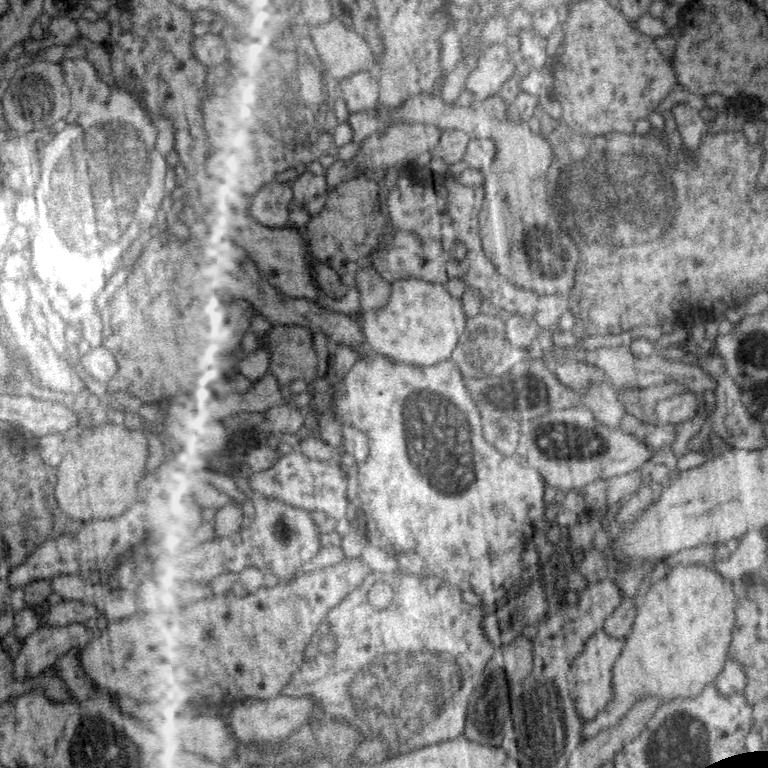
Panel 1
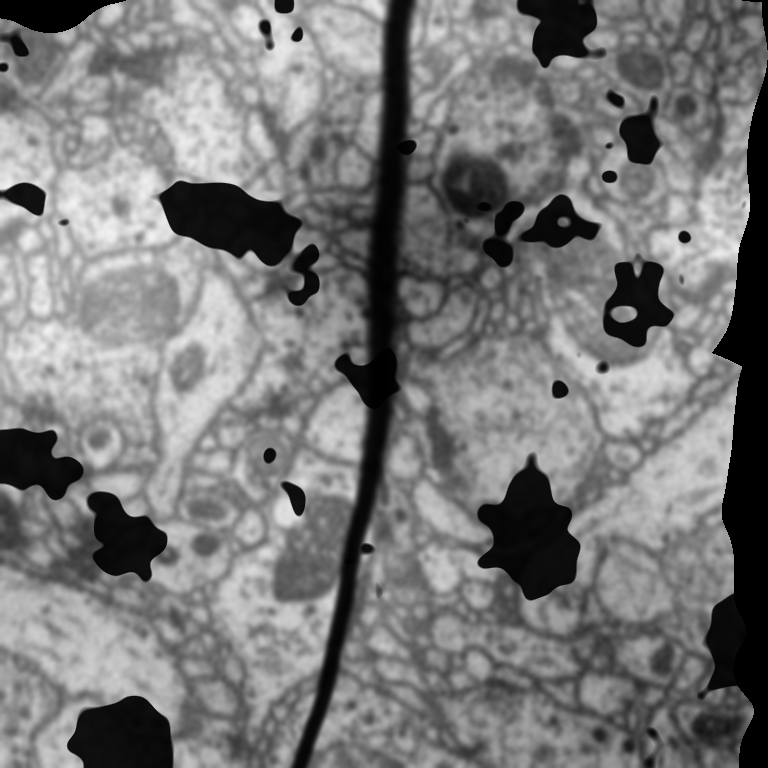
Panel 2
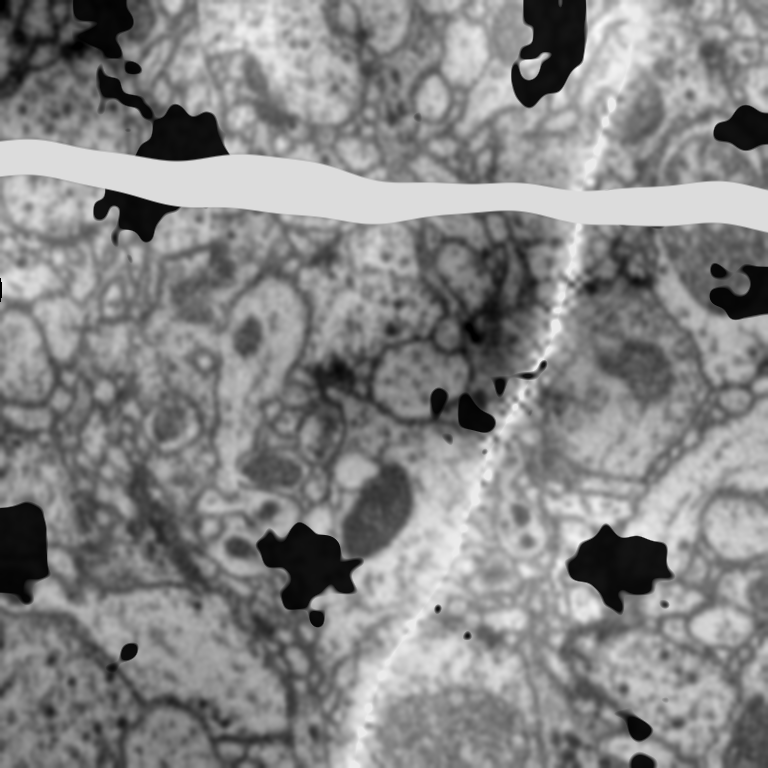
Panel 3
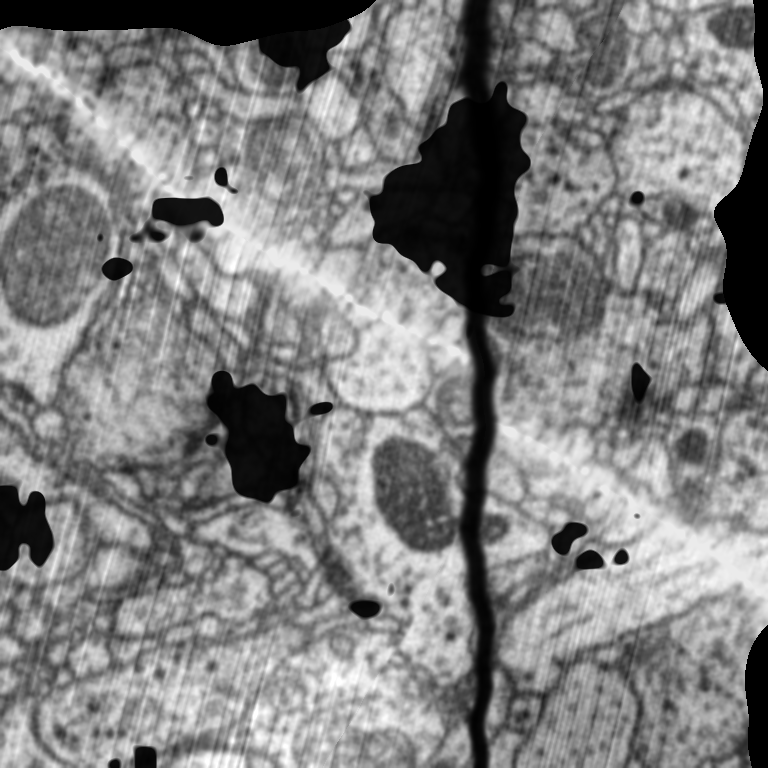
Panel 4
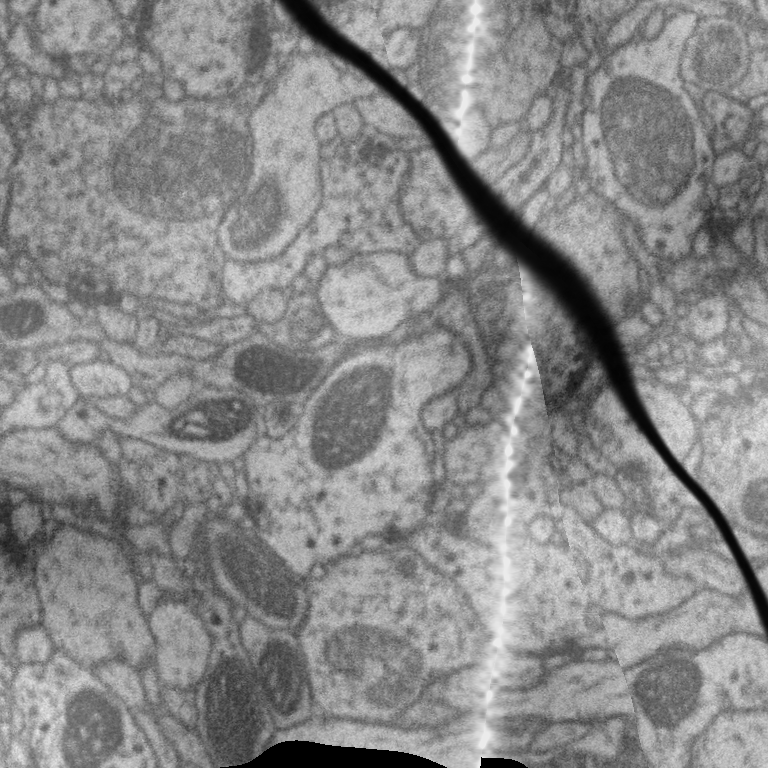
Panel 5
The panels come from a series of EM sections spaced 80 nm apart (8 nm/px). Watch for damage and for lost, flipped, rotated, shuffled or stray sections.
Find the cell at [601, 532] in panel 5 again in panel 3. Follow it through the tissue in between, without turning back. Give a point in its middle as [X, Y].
[724, 625]

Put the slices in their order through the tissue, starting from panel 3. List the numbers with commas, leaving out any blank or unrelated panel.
3, 2, 4, 1, 5

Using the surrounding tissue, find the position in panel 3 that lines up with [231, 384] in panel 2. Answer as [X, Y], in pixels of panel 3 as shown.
[293, 347]

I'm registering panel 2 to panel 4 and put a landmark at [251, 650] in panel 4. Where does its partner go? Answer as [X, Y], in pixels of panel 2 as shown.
[437, 692]

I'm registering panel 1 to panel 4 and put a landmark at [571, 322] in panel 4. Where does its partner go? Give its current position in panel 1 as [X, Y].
[638, 222]

